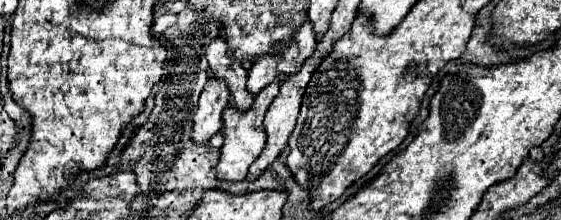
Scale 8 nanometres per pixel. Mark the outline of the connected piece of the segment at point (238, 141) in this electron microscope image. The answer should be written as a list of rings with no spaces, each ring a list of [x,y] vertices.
[[[273,80],[273,84],[267,84],[267,88],[263,88],[263,92],[259,92],[259,96],[255,96],[255,102],[247,112],[239,112],[239,108],[233,108],[233,104],[229,104],[223,110],[225,142],[221,146],[221,158],[219,158],[219,164],[217,164],[217,176],[221,180],[243,180],[247,176],[249,166],[265,148],[267,134],[265,134],[265,128],[263,128],[263,116],[267,112],[267,106],[271,104],[271,100],[277,94],[279,94],[279,80]]]

